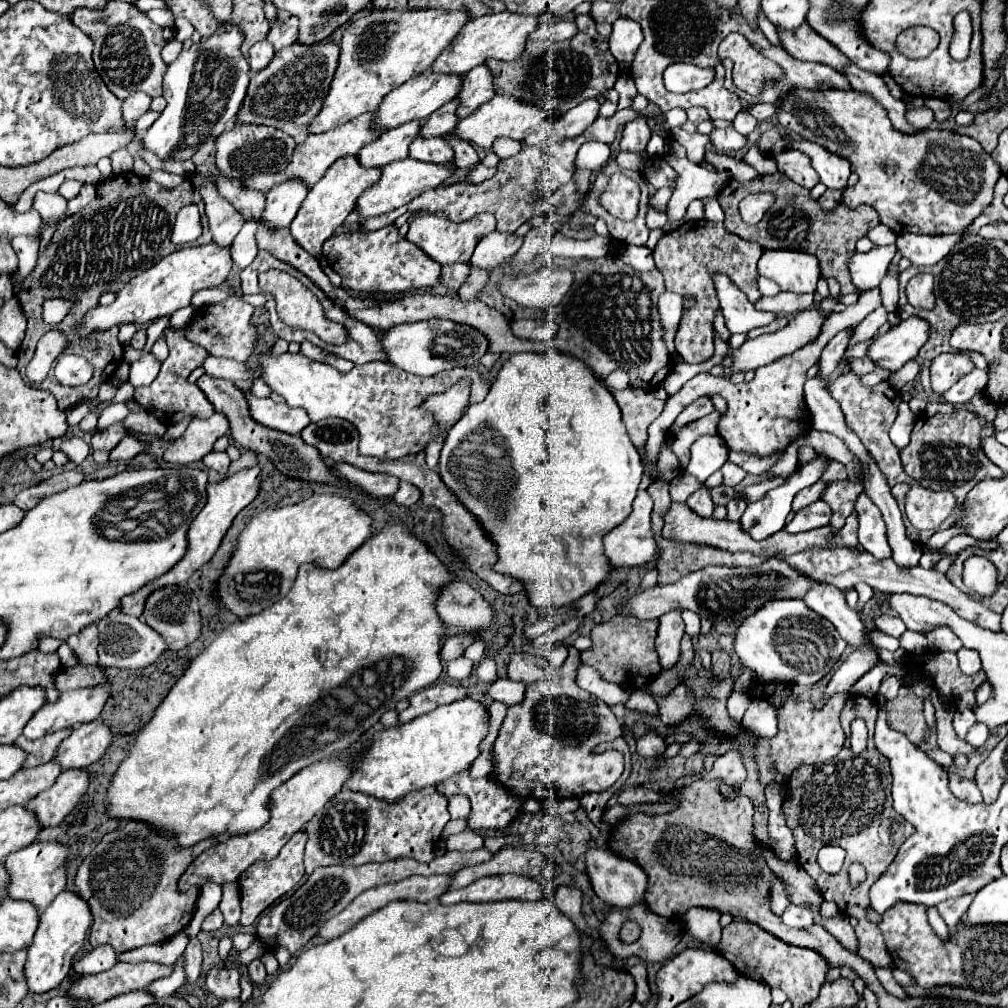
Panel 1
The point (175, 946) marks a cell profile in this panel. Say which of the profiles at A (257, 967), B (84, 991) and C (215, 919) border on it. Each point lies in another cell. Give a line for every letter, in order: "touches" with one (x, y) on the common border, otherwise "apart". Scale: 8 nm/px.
A: apart
B: touches (148, 959)
C: apart

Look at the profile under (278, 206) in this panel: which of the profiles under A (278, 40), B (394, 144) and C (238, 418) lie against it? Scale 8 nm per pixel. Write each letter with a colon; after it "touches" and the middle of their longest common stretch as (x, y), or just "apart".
A: apart
B: apart
C: apart

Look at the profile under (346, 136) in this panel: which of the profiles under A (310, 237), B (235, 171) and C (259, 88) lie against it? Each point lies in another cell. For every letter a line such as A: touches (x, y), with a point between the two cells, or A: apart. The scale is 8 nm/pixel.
A: touches (331, 165)
B: touches (277, 172)
C: touches (305, 140)

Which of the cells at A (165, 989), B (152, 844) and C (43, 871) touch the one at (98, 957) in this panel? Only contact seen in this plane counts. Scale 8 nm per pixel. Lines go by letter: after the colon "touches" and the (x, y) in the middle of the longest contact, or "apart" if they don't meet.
A: apart
B: touches (109, 945)
C: apart

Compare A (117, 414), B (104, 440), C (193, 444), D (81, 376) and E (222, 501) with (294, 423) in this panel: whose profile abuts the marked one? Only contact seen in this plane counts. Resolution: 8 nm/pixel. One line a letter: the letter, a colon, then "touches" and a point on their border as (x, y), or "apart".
A: apart
B: apart
C: apart
D: apart
E: apart

